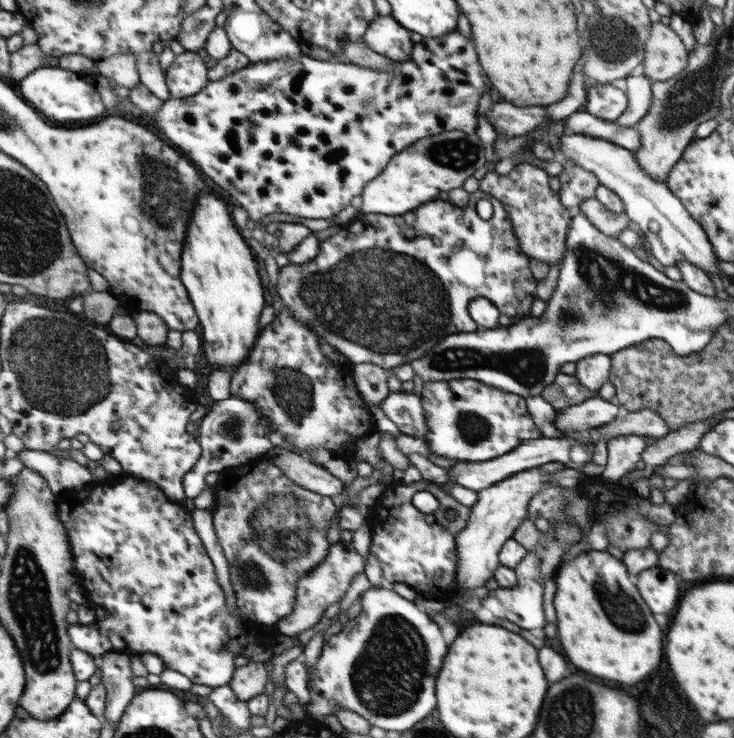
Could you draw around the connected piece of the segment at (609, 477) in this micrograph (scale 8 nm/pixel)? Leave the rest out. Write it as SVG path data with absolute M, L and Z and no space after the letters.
M639 434L615 436L607 441L608 459L601 478L604 482L617 483L625 475L632 474L636 462L640 462L647 448L644 437Z

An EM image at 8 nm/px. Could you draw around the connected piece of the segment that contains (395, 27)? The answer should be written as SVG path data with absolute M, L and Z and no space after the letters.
M377 15L364 40L374 53L393 61L407 60L412 55L414 42L410 39L410 31L392 16Z

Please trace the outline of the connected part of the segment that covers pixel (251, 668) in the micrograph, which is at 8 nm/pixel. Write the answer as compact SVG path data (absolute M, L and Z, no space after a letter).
M250 661L248 664L236 669L235 677L231 678L228 685L241 701L247 701L253 696L265 692L266 681L265 664Z

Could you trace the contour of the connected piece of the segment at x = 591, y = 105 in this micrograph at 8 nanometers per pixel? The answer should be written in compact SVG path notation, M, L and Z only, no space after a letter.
M610 84L586 87L586 110L602 120L615 121L628 107L627 93Z

